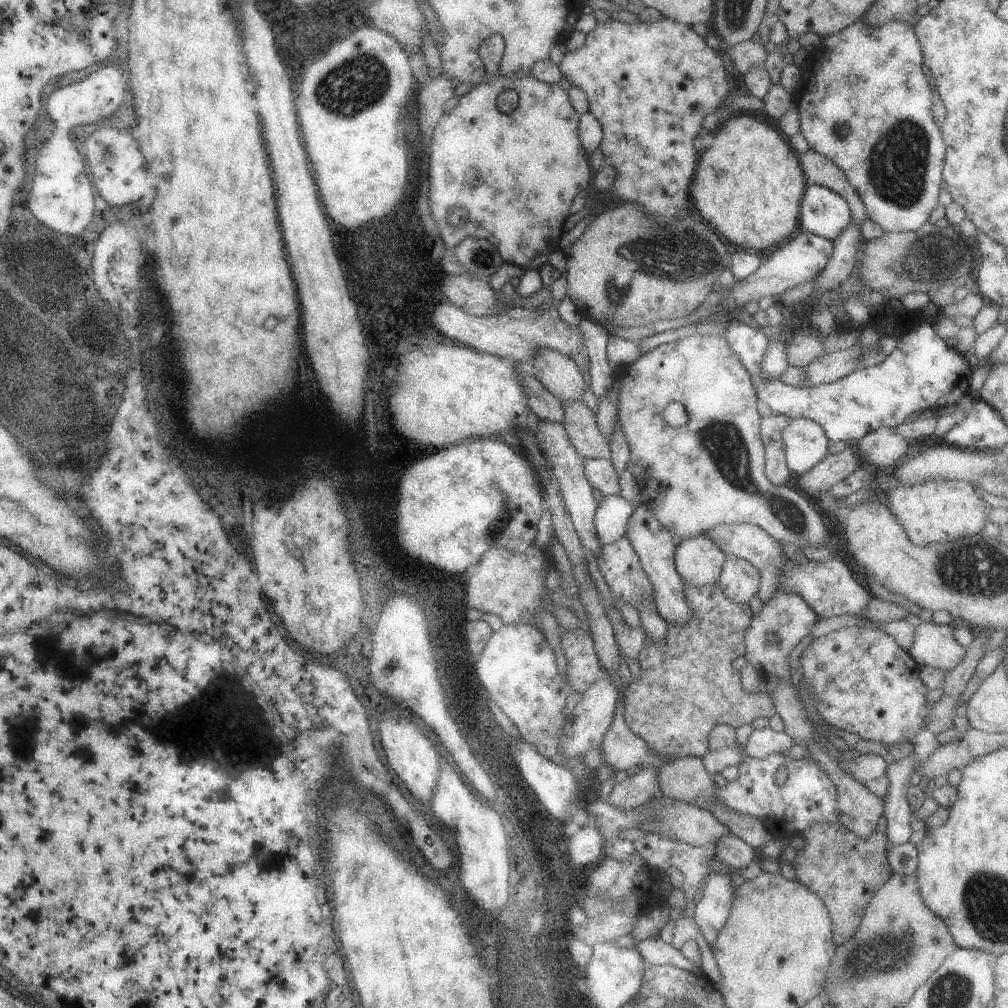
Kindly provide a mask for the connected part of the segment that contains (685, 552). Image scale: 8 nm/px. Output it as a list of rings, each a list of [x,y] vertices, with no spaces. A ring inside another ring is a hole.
[[[707,535],[678,543],[675,566],[678,575],[694,585],[715,584],[728,556]]]

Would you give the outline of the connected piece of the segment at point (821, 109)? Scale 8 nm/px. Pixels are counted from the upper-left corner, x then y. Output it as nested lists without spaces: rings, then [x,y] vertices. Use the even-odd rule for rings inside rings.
[[[858,19],[842,31],[822,39],[819,47],[810,52],[806,62],[800,67],[801,88],[795,96],[795,102],[800,116],[800,131],[808,142],[809,149],[822,154],[835,166],[838,166],[846,176],[848,183],[858,192],[862,203],[866,207],[867,218],[874,221],[885,232],[900,233],[918,231],[939,206],[940,190],[944,187],[943,167],[946,157],[946,146],[942,140],[940,127],[936,126],[932,118],[932,97],[934,90],[930,87],[931,81],[922,72],[923,57],[921,47],[916,39],[913,26],[900,19],[893,19],[881,26],[868,25],[864,20]]]

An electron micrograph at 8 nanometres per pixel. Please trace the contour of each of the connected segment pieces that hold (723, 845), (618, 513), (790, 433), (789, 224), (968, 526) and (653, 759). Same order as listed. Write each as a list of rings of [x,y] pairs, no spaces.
[[[734,834],[721,837],[721,840],[714,846],[716,857],[727,866],[731,866],[734,872],[744,870],[754,862],[758,862],[756,850]]]
[[[619,495],[602,496],[593,521],[601,546],[611,544],[626,535],[626,526],[634,510],[635,507]]]
[[[792,417],[782,430],[781,444],[785,453],[787,468],[798,476],[806,475],[827,455],[832,445],[825,429],[805,417]]]
[[[745,113],[734,118],[726,115],[712,135],[714,142],[710,149],[698,158],[688,191],[693,213],[699,217],[702,214],[704,220],[708,220],[725,241],[737,245],[738,248],[766,255],[785,244],[798,226],[800,202],[808,188],[798,155],[778,130]]]
[[[931,479],[916,485],[904,485],[898,481],[888,496],[890,501],[886,506],[914,545],[924,546],[971,536],[987,524],[979,489],[961,479]]]
[[[622,705],[618,706],[612,725],[599,747],[602,763],[606,763],[613,772],[638,770],[641,764],[654,769],[661,768],[664,762],[648,751],[645,743],[633,734],[625,724]]]

